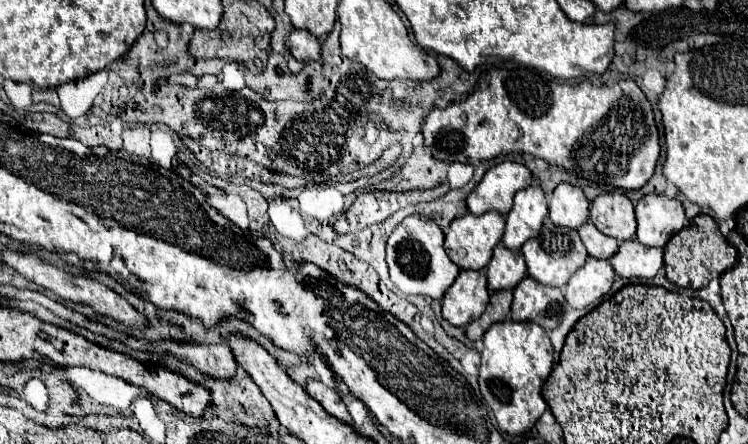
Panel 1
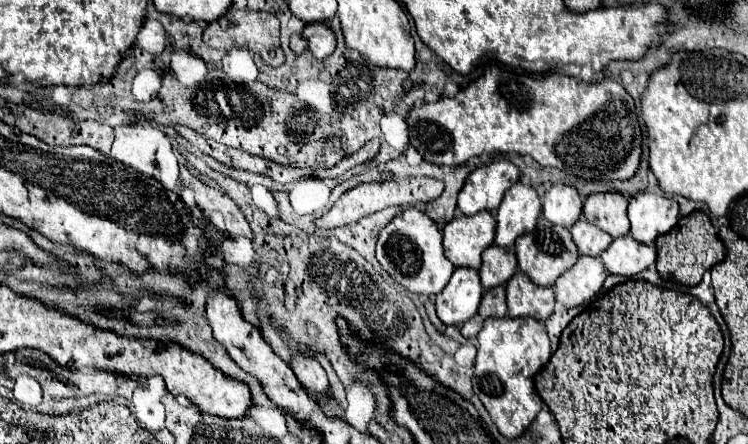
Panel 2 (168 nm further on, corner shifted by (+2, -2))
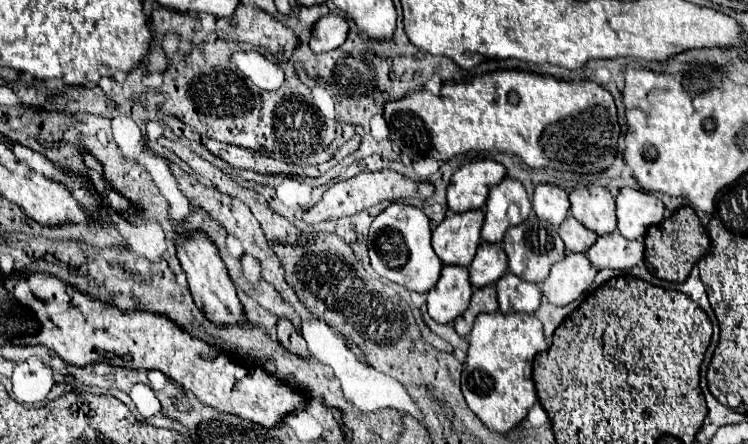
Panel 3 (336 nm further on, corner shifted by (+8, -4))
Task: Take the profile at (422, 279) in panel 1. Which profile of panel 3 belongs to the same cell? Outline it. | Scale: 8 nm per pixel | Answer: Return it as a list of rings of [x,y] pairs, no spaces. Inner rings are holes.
[[[401,202],[387,206],[373,220],[367,236],[367,246],[369,246],[369,258],[373,270],[379,276],[395,284],[401,284],[411,292],[427,294],[433,288],[433,284],[439,280],[443,262],[435,256],[431,248],[431,222],[419,208]]]

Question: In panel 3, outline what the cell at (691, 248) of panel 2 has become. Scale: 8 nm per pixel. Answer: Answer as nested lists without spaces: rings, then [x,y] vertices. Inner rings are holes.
[[[683,206],[673,212],[671,218],[663,220],[657,226],[651,226],[645,234],[645,262],[653,276],[667,282],[685,282],[691,268],[707,254],[711,248],[711,240],[699,222],[695,210],[691,206]]]

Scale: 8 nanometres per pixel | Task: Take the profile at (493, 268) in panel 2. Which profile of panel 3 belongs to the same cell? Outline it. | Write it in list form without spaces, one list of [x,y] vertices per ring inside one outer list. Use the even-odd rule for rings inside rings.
[[[483,242],[477,248],[477,256],[469,266],[469,280],[475,288],[495,284],[501,276],[507,274],[507,254],[497,244]]]

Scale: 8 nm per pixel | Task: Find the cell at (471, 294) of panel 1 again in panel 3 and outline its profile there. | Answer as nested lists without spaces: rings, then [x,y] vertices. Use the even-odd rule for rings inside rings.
[[[443,266],[439,282],[427,294],[429,316],[439,324],[451,324],[467,310],[471,292],[467,268]]]

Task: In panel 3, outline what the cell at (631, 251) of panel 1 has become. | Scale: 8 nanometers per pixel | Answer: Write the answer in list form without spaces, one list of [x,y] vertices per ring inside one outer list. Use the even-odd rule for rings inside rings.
[[[611,232],[597,238],[597,242],[587,250],[587,258],[597,270],[609,268],[627,272],[645,258],[645,244],[627,240],[619,232]]]

